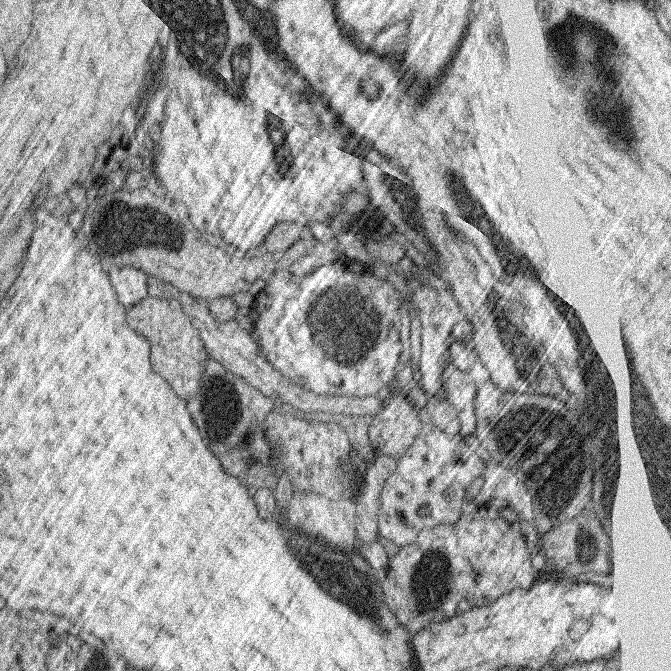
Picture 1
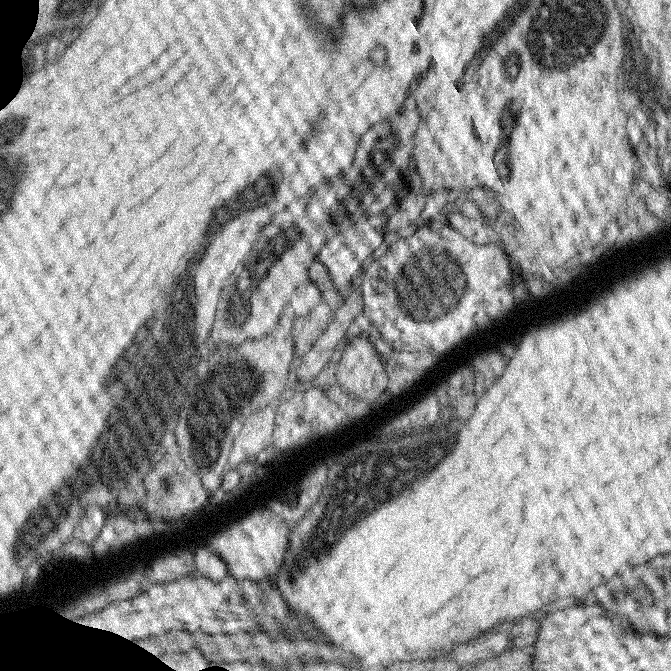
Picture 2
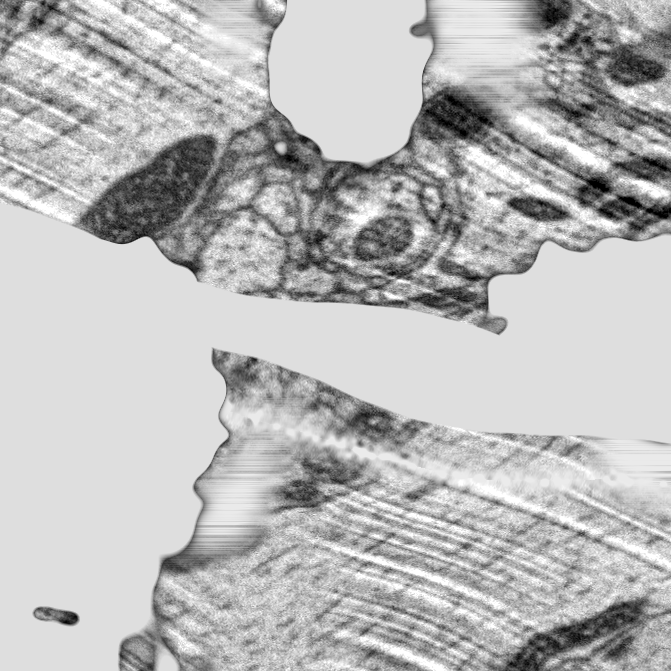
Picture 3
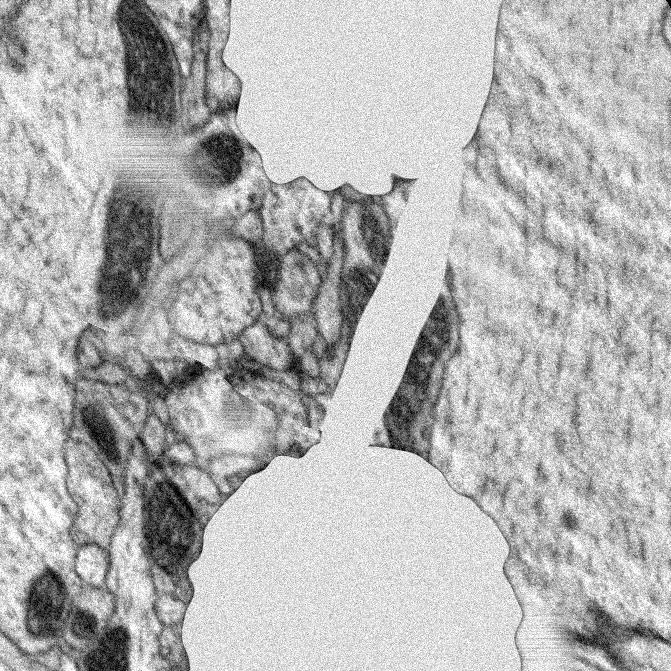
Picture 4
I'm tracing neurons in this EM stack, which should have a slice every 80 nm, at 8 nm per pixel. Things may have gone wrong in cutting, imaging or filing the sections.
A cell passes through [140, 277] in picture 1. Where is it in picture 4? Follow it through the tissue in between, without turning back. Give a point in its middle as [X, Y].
[92, 560]

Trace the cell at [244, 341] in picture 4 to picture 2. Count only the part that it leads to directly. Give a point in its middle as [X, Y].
[361, 373]

